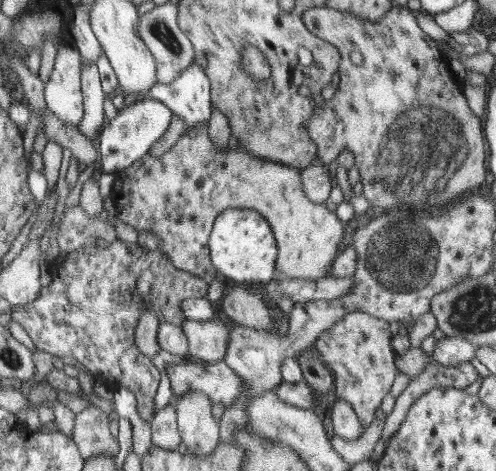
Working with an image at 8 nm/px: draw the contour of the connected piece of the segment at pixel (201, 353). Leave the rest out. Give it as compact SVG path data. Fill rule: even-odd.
M186 320L181 325L188 341L188 358L199 362L222 361L231 332L226 320Z

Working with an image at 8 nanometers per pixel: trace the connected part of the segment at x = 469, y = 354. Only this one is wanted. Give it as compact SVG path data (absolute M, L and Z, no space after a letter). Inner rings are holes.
M445 336L436 341L431 360L442 366L456 367L462 362L471 362L471 359L476 357L476 349L478 345L468 340Z

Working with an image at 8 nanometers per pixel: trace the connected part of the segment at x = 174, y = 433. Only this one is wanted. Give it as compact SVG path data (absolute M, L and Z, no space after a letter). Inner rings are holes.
M168 404L155 413L151 422L151 442L163 450L178 450L181 438L175 405Z

